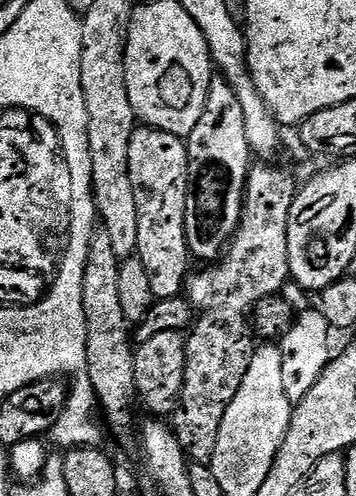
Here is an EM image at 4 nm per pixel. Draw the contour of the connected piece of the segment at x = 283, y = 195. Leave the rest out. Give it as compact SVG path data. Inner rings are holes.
M256 162L248 171L248 185L244 187L244 209L240 215L240 227L232 236L232 243L220 259L209 263L201 272L193 271L186 281L186 299L198 313L187 333L188 376L178 405L179 415L175 417L174 431L189 461L206 464L211 462L218 446L218 430L222 430L222 418L226 406L234 402L246 370L258 347L257 337L250 323L250 313L262 298L283 293L284 283L289 283L290 258L288 257L288 227L290 210L298 191L298 183L288 172L283 172L276 162Z

